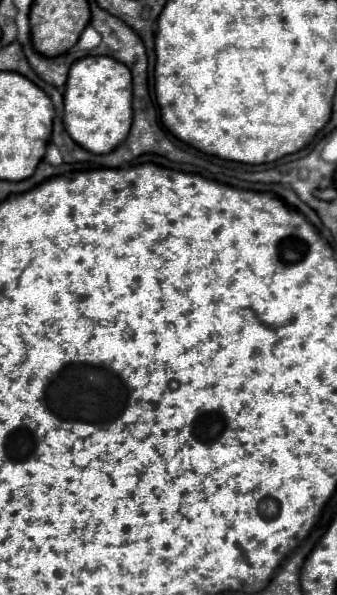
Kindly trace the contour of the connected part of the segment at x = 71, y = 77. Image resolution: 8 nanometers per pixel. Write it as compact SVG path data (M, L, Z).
M112 57L78 59L68 73L64 93L64 127L68 135L90 153L110 153L116 149L132 125L132 77L126 65Z

